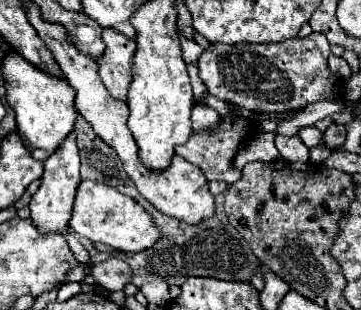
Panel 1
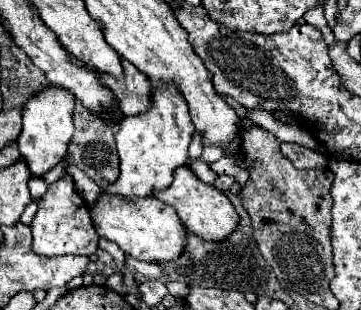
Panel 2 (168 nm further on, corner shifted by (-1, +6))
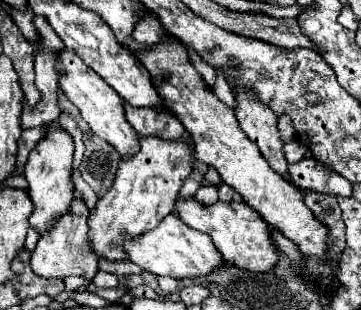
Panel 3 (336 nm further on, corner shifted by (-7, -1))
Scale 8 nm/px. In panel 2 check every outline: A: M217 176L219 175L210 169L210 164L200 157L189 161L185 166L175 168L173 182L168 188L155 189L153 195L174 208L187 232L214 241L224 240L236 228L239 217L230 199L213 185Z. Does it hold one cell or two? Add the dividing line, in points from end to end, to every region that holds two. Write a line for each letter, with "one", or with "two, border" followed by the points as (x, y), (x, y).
A: two, border (186, 165), (203, 181), (212, 185)

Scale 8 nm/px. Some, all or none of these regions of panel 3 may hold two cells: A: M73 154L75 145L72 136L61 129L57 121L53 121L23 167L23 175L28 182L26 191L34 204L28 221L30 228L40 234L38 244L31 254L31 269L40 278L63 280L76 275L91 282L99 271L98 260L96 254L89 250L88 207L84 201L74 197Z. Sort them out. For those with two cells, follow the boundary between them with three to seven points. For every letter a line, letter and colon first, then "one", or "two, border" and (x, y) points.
A: two, border (76, 199), (53, 226), (40, 234)

